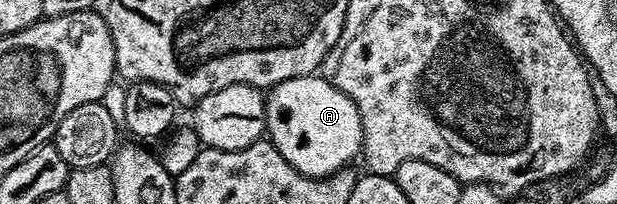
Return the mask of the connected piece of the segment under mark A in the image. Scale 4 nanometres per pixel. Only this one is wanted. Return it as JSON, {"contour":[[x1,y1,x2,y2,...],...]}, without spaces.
{"contour":[[318,74,293,77,270,88,265,98,269,141,302,175,325,179,360,158,363,130,357,105,329,80]]}

